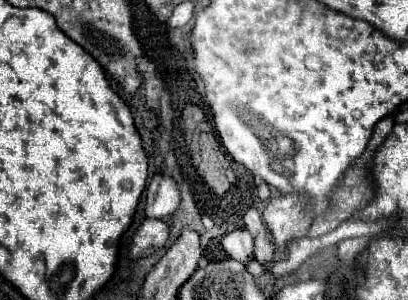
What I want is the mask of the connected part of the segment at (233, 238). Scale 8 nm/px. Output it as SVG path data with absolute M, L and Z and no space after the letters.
M246 226L224 235L221 244L229 258L243 264L252 260L252 236L248 234Z

